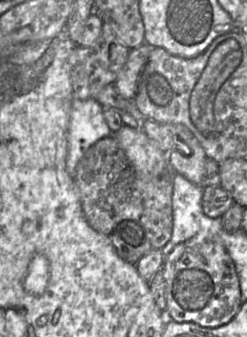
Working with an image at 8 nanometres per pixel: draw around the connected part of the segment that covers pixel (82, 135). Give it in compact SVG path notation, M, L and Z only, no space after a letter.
M74 98L67 134L67 172L74 178L77 165L89 147L111 134L114 133L109 128L103 106L97 99Z

